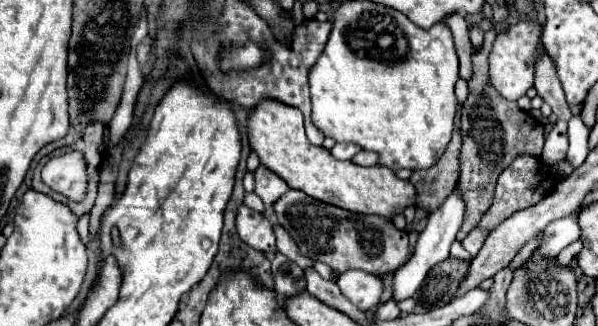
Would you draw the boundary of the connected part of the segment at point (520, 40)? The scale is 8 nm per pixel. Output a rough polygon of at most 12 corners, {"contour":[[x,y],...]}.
{"contour":[[509,25],[489,55],[491,85],[509,101],[533,87],[541,25]]}

